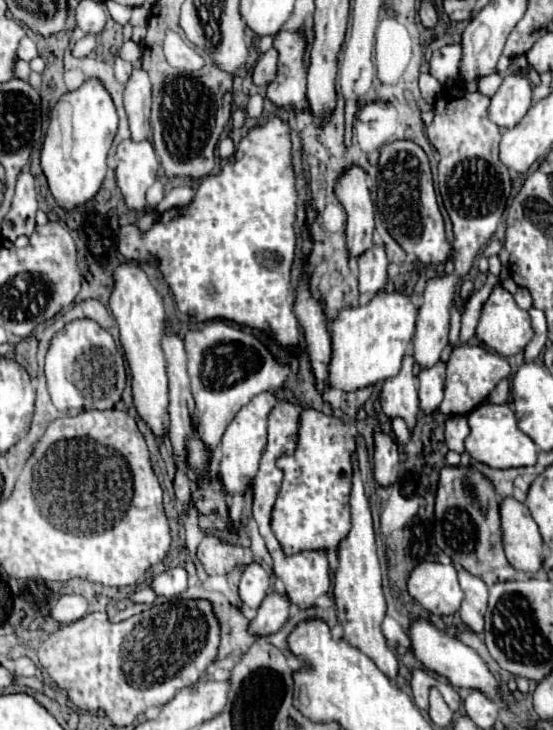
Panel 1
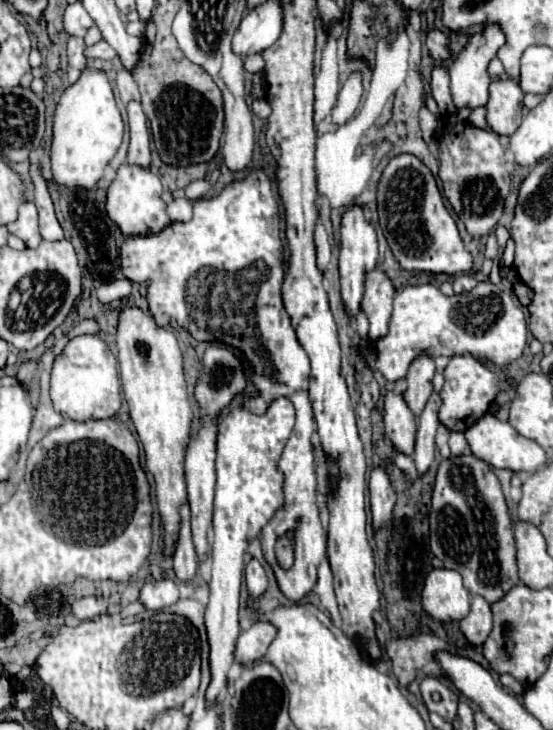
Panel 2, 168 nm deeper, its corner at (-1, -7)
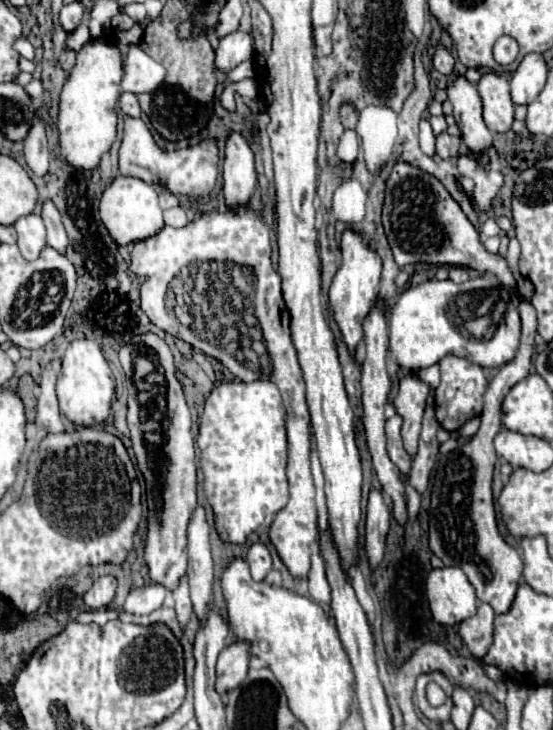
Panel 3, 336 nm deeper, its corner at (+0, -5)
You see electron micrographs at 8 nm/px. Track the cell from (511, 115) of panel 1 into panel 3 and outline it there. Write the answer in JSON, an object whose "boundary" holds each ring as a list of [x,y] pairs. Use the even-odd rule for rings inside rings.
{"boundary":[[[487,72],[477,82],[483,100],[483,120],[491,132],[509,132],[513,124],[515,104],[511,100],[509,82],[505,76]]]}

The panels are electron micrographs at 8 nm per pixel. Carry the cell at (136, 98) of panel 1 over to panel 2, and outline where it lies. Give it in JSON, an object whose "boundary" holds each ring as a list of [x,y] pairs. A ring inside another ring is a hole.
{"boundary":[[[130,102],[126,110],[128,110],[128,128],[130,128],[130,146],[128,146],[126,164],[150,168],[150,136],[142,104]]]}

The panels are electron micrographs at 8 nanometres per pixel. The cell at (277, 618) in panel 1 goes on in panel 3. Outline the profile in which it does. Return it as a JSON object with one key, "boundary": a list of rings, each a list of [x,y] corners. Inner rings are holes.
{"boundary":[[[237,640],[219,654],[219,662],[217,662],[217,676],[219,676],[217,690],[219,692],[233,690],[245,680],[249,660],[251,660],[249,650],[251,650],[251,644],[247,640]]]}

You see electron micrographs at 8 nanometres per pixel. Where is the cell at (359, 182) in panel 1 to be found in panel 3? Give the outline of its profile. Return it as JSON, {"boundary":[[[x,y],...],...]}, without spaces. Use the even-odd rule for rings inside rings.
{"boundary":[[[347,228],[343,232],[343,238],[341,238],[341,256],[343,256],[343,262],[333,278],[333,284],[331,284],[331,290],[329,290],[329,302],[331,302],[331,308],[333,308],[333,316],[343,332],[343,338],[349,346],[351,352],[355,352],[355,346],[357,342],[363,338],[363,318],[367,316],[369,308],[373,306],[377,294],[379,294],[379,276],[381,276],[381,258],[375,250],[371,250],[365,242],[363,242],[363,236],[353,230],[353,228]]]}

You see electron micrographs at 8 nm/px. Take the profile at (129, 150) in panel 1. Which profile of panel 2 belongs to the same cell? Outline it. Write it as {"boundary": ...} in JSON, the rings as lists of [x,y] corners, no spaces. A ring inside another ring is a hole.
{"boundary":[[[120,166],[114,182],[108,188],[108,200],[106,200],[106,214],[108,218],[120,228],[124,236],[148,236],[162,232],[170,218],[166,214],[166,204],[162,202],[162,184],[156,174],[150,170],[144,170],[140,166]]]}

